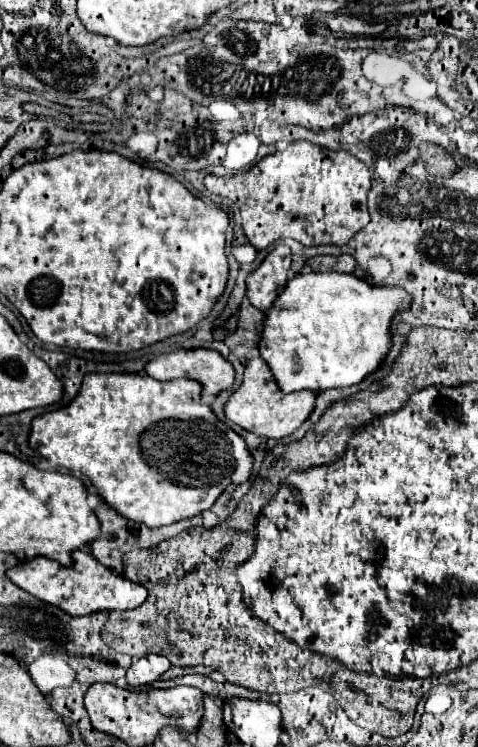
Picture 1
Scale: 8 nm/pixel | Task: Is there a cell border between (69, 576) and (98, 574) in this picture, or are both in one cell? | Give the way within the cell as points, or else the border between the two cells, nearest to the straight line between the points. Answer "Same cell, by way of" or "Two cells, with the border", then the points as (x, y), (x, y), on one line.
Same cell, by way of (86, 575)

